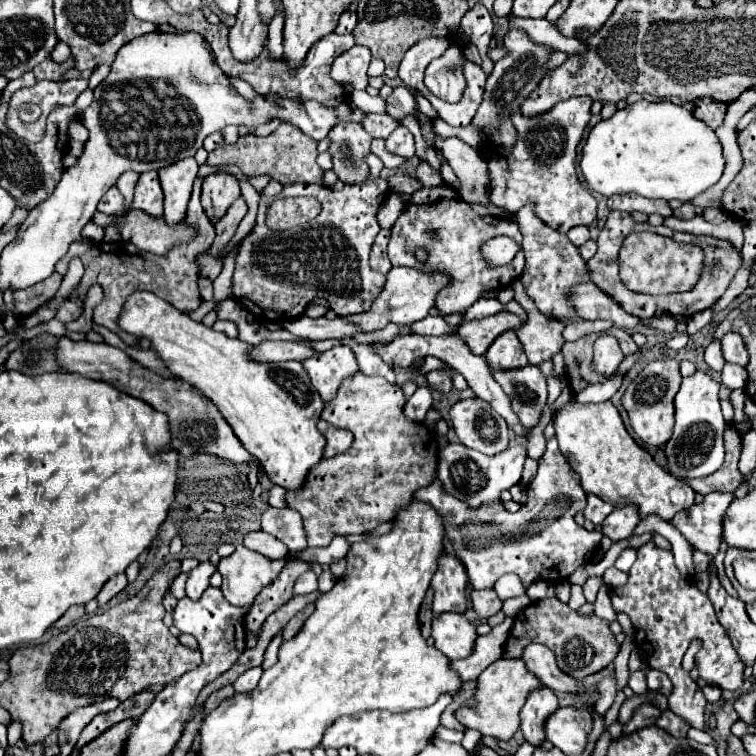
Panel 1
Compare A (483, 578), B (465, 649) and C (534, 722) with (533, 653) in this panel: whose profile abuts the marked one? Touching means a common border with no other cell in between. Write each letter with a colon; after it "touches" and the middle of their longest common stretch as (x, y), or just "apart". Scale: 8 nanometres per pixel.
A: apart
B: apart
C: touches (548, 687)

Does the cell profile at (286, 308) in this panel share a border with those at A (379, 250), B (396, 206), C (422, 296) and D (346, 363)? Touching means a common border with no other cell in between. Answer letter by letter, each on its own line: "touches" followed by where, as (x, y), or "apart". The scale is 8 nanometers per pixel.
A: touches (369, 254)
B: touches (379, 210)
C: touches (373, 302)
D: apart

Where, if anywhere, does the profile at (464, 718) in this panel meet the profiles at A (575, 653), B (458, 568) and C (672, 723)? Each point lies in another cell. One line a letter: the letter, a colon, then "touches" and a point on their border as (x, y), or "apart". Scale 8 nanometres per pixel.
A: touches (511, 657)
B: apart
C: apart

